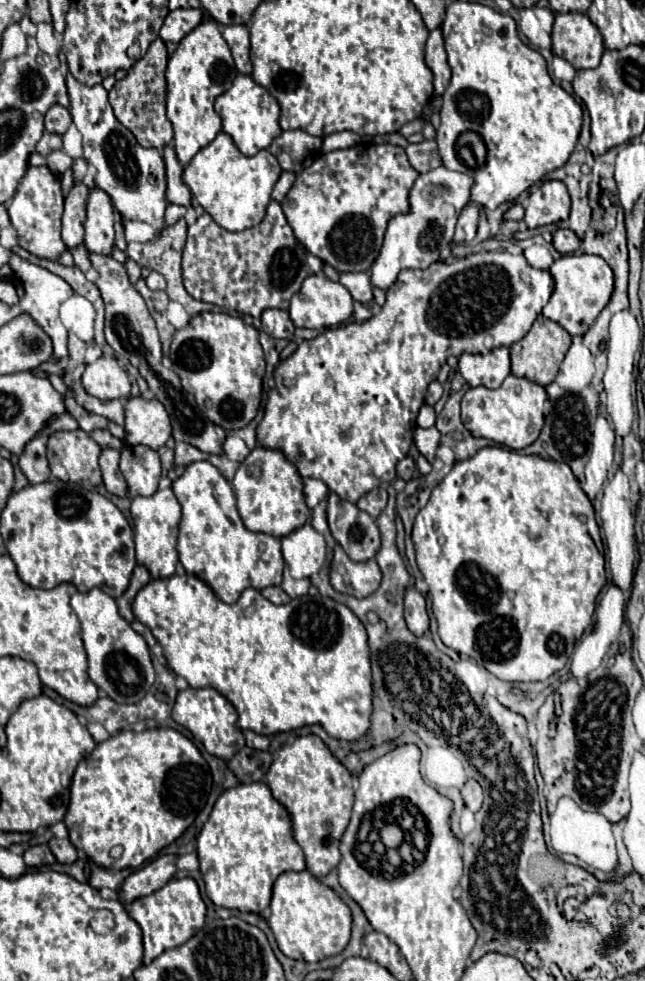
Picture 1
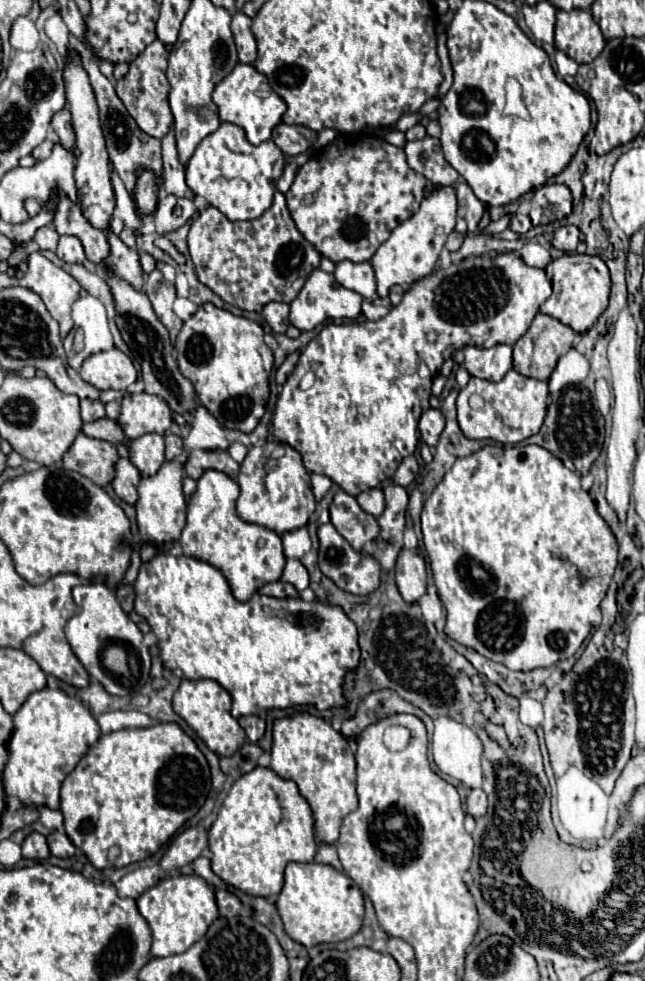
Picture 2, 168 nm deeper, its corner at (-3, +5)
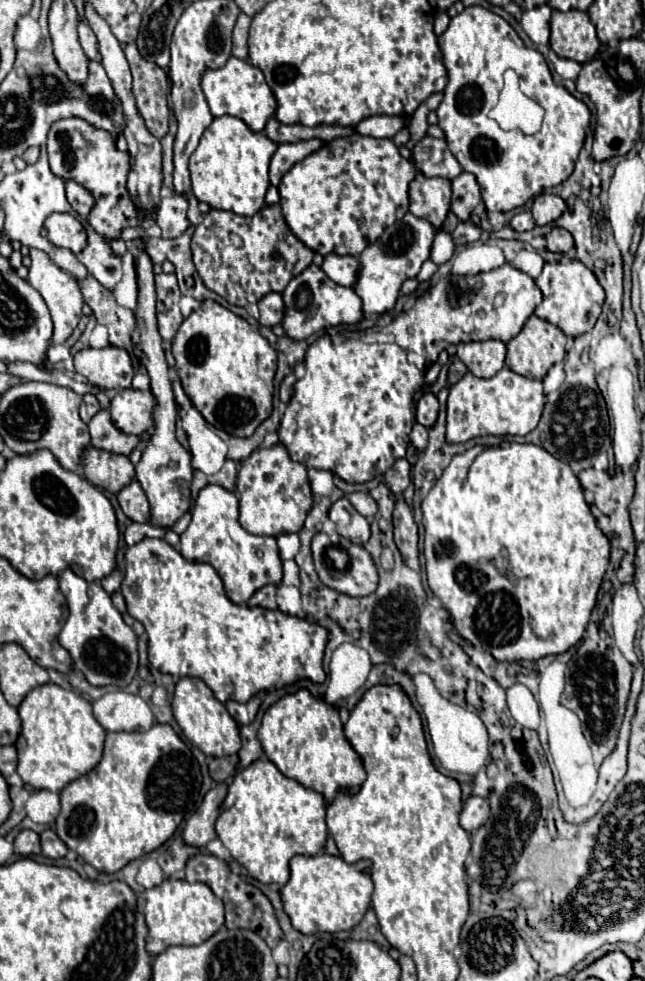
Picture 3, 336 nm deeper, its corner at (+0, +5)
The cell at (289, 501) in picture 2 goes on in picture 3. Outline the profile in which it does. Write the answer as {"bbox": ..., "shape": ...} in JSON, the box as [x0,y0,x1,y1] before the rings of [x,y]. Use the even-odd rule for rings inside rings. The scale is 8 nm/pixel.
{"bbox":[236,444,314,536],"shape":[[[282,444],[258,448],[242,462],[236,492],[240,496],[240,524],[252,534],[278,536],[298,532],[314,504],[306,466],[290,460]]]}

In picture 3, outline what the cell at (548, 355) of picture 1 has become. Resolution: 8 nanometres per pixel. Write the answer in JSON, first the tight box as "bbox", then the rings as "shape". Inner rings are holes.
{"bbox":[506,316,566,380],"shape":[[[530,316],[528,322],[524,324],[522,332],[518,336],[514,336],[506,346],[508,346],[506,366],[512,372],[516,372],[520,376],[526,376],[526,378],[532,378],[532,380],[542,380],[546,376],[546,372],[556,362],[564,360],[564,354],[566,354],[566,348],[564,348],[566,346],[566,334],[558,326],[546,322],[546,320],[538,318],[538,316]]]}

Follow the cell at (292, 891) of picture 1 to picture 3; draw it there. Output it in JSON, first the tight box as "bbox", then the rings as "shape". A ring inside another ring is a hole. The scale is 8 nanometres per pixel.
{"bbox":[280,854,372,934],"shape":[[[318,854],[318,856],[294,856],[290,860],[290,878],[286,886],[280,890],[284,912],[290,916],[292,926],[302,932],[302,934],[316,934],[316,932],[344,932],[352,930],[366,914],[370,906],[370,896],[372,896],[372,880],[366,874],[368,862],[358,862],[358,864],[346,864],[338,856],[330,854]]]}

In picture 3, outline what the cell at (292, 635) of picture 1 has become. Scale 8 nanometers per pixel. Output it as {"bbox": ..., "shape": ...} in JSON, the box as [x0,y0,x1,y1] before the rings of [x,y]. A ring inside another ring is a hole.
{"bbox":[122,538,328,704],"shape":[[[144,538],[142,542],[126,548],[126,570],[122,582],[122,596],[128,614],[140,620],[148,632],[148,658],[150,664],[162,674],[202,678],[216,698],[226,704],[228,700],[248,702],[258,692],[270,692],[292,686],[298,680],[312,680],[322,684],[326,672],[322,668],[324,650],[328,644],[328,630],[308,618],[290,616],[280,610],[250,608],[248,604],[234,604],[226,592],[218,572],[206,562],[190,562],[176,548],[158,538]]]}

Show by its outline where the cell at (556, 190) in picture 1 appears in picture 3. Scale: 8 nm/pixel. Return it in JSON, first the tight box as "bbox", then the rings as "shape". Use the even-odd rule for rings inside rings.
{"bbox":[438,6,590,226],"shape":[[[468,6],[464,8],[464,12],[454,16],[446,32],[438,38],[438,46],[442,50],[444,66],[448,70],[448,86],[444,88],[444,100],[438,106],[438,126],[444,130],[448,148],[454,154],[454,158],[460,162],[462,170],[476,176],[486,210],[508,212],[526,204],[530,198],[536,196],[532,204],[534,222],[538,226],[544,226],[558,220],[566,210],[566,202],[560,196],[538,196],[538,194],[544,188],[564,182],[572,174],[574,162],[584,144],[586,126],[590,124],[588,106],[582,100],[574,98],[564,86],[554,84],[544,56],[538,50],[528,48],[516,34],[516,30],[502,16],[482,6]]]}

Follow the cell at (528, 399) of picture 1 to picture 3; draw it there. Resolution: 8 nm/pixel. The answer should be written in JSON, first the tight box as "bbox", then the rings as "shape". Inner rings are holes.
{"bbox":[446,366,546,442],"shape":[[[504,366],[494,378],[476,378],[466,374],[450,388],[446,438],[448,442],[468,442],[476,436],[526,436],[538,426],[546,396],[540,380],[524,378]]]}

